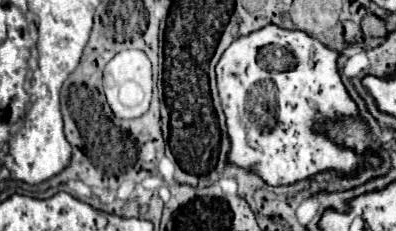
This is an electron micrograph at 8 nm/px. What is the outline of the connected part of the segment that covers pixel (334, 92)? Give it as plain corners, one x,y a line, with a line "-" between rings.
268,24
260,30
254,30
234,40
216,64
216,78
218,78
222,110
226,114
228,136
232,142
228,160
240,168
254,170
270,186
292,184
292,182
298,182
322,170
336,170
338,174
348,176
356,172
356,168
360,166
360,160
364,158
372,166
378,166
380,158
376,154
372,152
356,154
352,150
344,150
314,130
316,122
320,122
322,118
340,118
340,116
358,114
356,104
350,100
340,80
336,58
338,54
334,50
326,48
320,40
308,36
306,32
284,30
276,24

